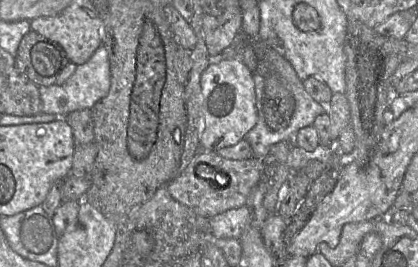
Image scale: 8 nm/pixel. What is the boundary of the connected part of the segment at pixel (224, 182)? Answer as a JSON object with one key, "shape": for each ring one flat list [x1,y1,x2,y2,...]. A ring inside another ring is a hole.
{"shape":[[216,151,197,153,184,171,169,182,168,191,176,201,186,205,198,215,212,218,227,210,245,206,252,190,261,179,262,171,263,161,256,157,233,160,220,156],[201,163,214,168,212,180,197,175,197,167]]}

